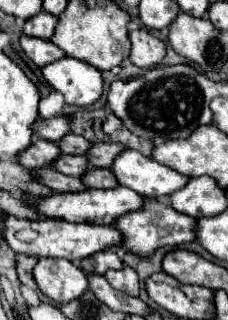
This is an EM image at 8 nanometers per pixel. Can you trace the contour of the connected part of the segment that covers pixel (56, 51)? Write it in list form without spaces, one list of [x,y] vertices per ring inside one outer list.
[[[22,35],[20,37],[20,47],[24,49],[24,53],[38,67],[44,67],[44,65],[48,65],[48,63],[64,57],[64,51],[60,51],[60,47],[56,47],[52,41],[44,41],[44,39],[38,39],[38,37]]]

